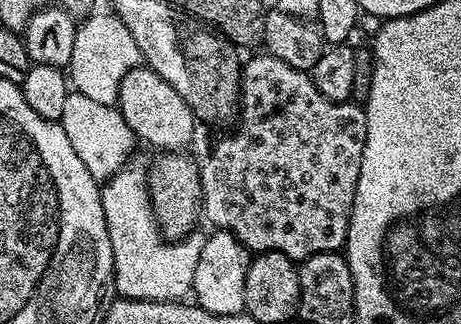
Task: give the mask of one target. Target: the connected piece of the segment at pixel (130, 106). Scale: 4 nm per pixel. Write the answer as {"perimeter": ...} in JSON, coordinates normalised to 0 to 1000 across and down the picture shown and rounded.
{"perimeter":[[[304,201],[291,210],[289,219],[280,219],[280,228],[265,244],[254,330],[295,426],[302,426],[306,435],[312,432],[332,454],[341,454],[338,463],[347,469],[390,469],[399,463],[406,454],[401,448],[419,423],[423,386],[427,389],[427,367],[421,349],[408,330],[408,321],[393,306],[393,293],[375,278],[375,269],[367,262],[362,247],[349,244],[338,222],[321,213],[315,201]]]}

